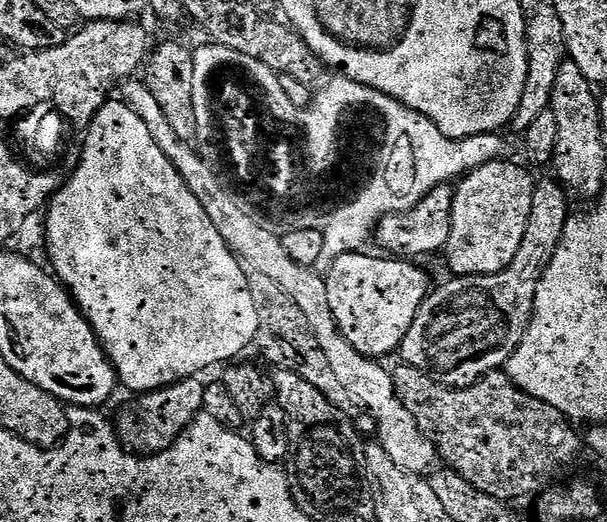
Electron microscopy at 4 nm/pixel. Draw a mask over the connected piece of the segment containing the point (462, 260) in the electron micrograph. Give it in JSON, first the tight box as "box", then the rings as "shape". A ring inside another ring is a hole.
{"box":[443,163,529,277],"shape":[[[513,163],[481,165],[460,178],[453,194],[453,214],[451,215],[451,235],[443,250],[443,258],[449,264],[450,274],[458,277],[488,277],[504,274],[523,243],[523,235],[529,222],[529,206],[493,205],[493,192],[497,185],[493,182],[496,175],[505,181],[517,173],[518,166]]]}

